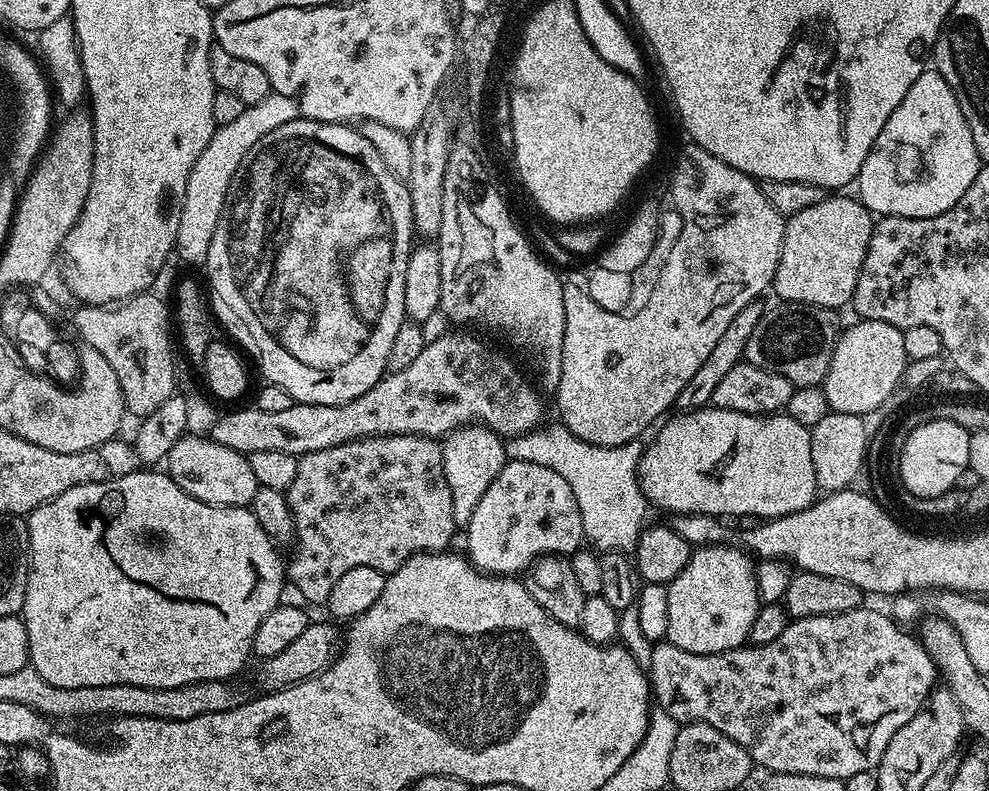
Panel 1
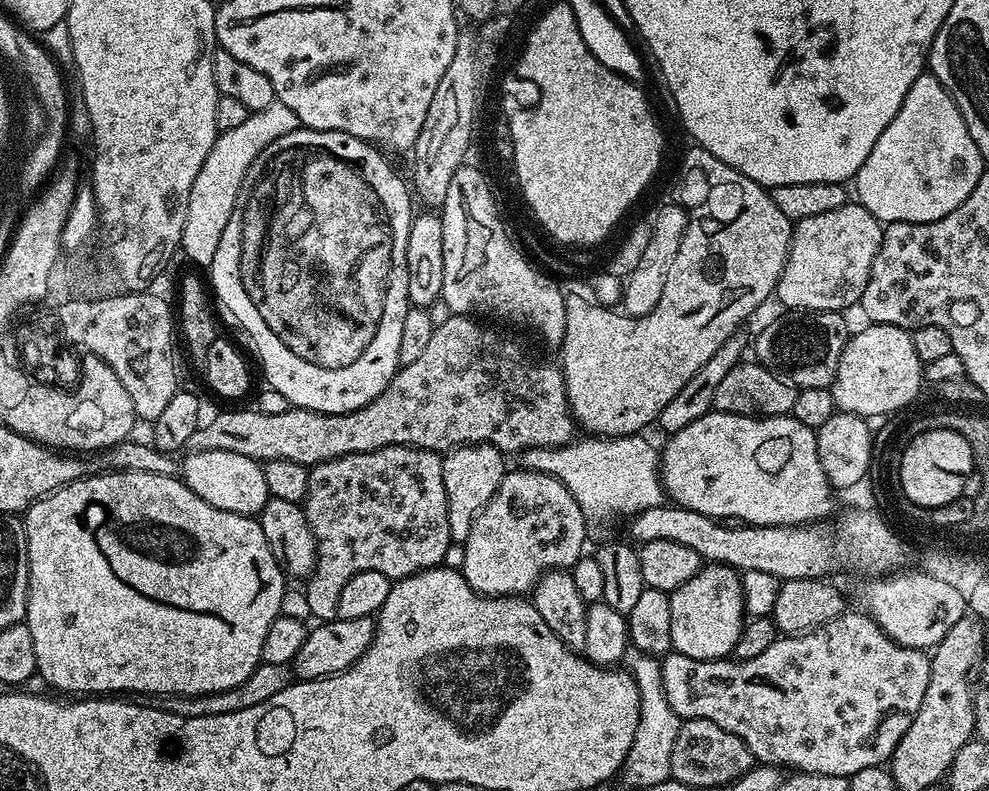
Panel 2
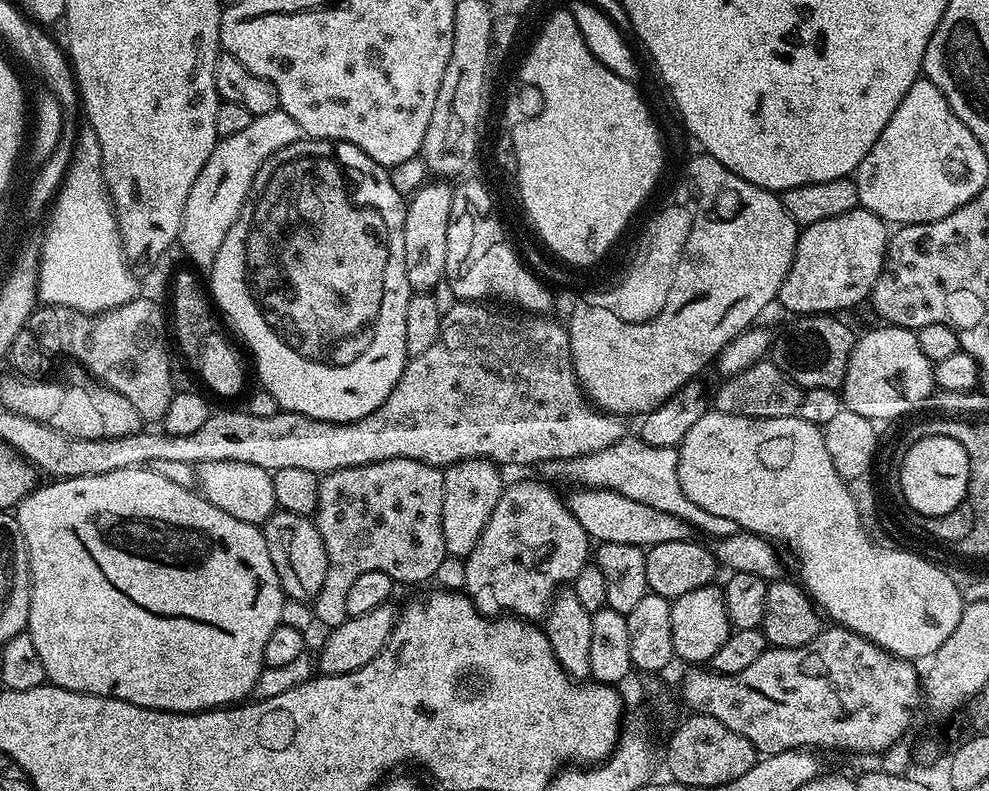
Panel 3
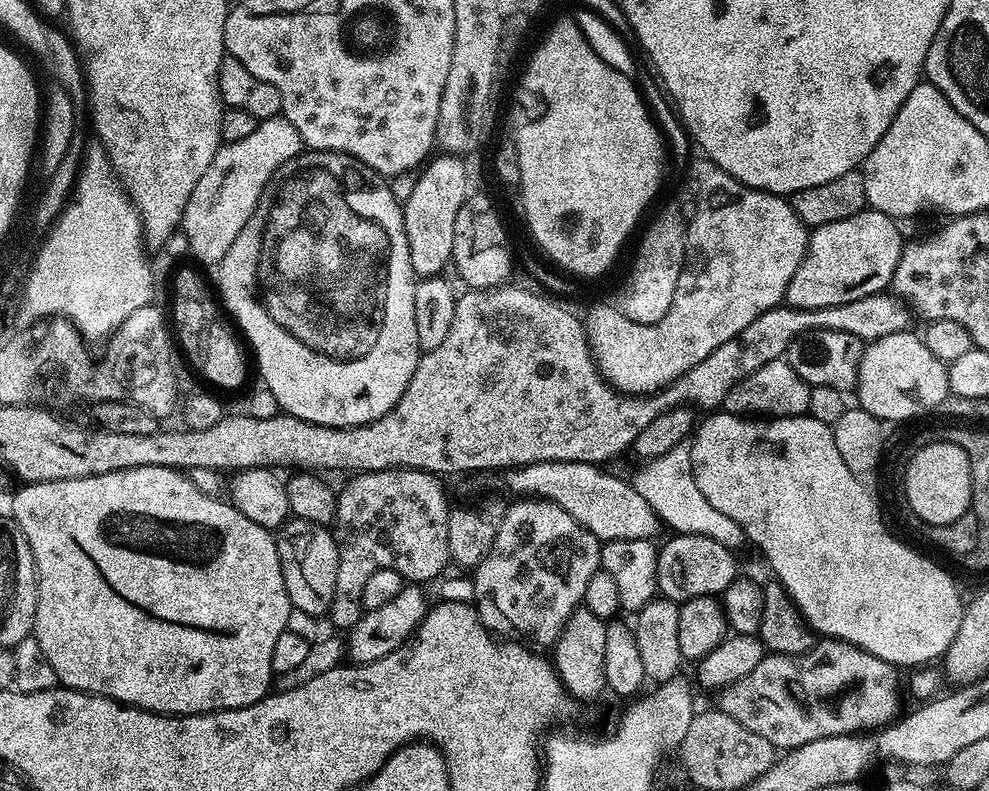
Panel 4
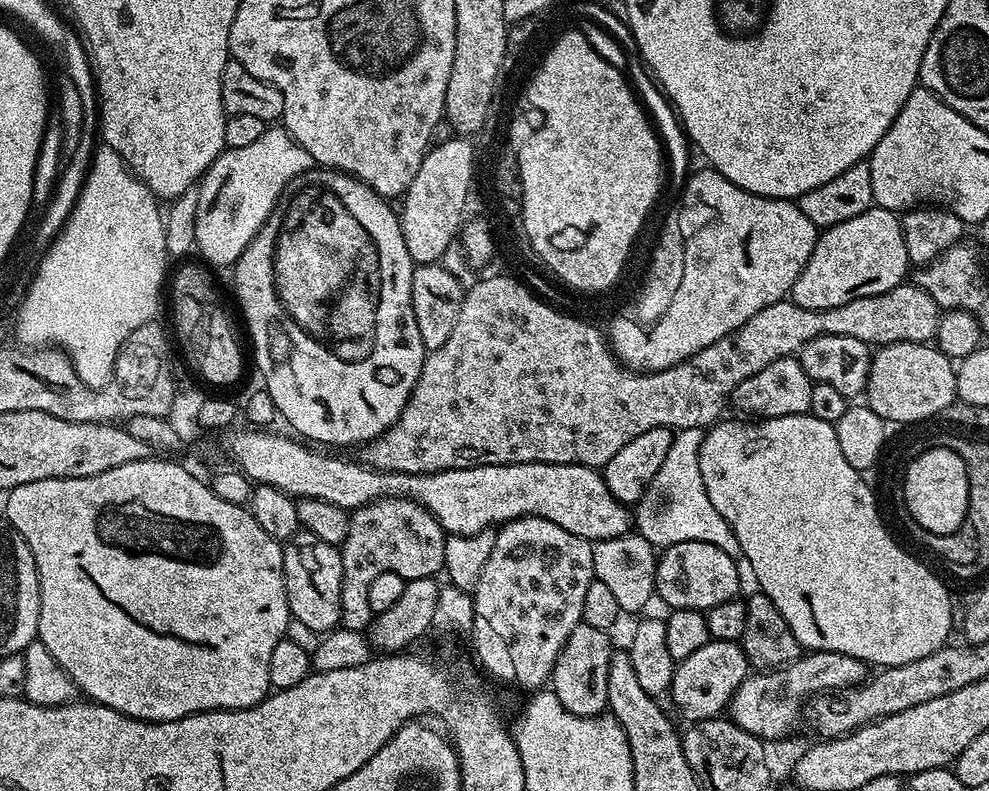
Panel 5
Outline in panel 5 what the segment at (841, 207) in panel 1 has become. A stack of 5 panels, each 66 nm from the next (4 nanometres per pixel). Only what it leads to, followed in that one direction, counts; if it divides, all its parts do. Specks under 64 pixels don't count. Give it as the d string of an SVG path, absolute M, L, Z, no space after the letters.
M873 206L858 214L858 218L838 222L838 226L830 226L817 235L814 254L810 254L810 262L806 262L802 274L798 274L798 282L794 282L790 299L806 310L830 310L834 306L846 306L846 302L854 302L854 298L866 298L894 290L905 283L907 276L904 275L908 268L910 261L906 254L906 242L902 238L900 216L885 208Z

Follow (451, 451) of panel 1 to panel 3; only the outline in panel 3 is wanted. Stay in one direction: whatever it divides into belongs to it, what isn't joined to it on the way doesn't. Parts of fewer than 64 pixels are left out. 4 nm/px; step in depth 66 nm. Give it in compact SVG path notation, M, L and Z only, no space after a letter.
M463 460L443 469L442 538L449 557L466 558L478 544L478 538L482 530L486 530L486 522L490 522L490 514L494 514L494 506L498 506L498 498L502 498L506 487L500 472L491 460Z

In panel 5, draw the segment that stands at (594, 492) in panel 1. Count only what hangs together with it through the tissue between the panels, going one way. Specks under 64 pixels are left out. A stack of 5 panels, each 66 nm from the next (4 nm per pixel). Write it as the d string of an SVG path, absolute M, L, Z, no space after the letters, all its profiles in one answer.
M682 428L673 435L670 454L666 454L666 462L662 462L662 470L658 470L654 481L654 492L660 495L661 504L657 506L656 512L645 514L642 534L657 550L669 548L678 542L710 542L718 546L718 550L726 550L726 554L736 558L740 556L738 538L726 518L722 518L722 514L714 510L714 502L710 502L710 494L706 494L706 482L702 482L702 470L698 470L698 454L704 441L704 433L703 428Z

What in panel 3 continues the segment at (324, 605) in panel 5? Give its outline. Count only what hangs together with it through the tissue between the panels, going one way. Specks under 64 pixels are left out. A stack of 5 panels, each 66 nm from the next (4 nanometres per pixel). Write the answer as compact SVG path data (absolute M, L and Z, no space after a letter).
M277 510L262 525L262 531L266 538L266 550L270 550L270 562L274 562L274 570L278 570L285 597L289 600L315 601L318 590L322 590L322 582L326 582L328 569L326 546L322 542L322 534L318 534L315 519Z

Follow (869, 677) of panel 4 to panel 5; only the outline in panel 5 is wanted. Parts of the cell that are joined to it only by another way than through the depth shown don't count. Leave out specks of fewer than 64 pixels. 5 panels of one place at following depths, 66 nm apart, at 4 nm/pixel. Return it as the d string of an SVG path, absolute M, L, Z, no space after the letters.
M813 652L811 654L804 654L801 655L800 659L792 661L791 664L785 667L771 670L756 670L747 675L732 695L730 701L730 719L742 730L760 737L765 742L780 740L783 736L791 734L792 727L799 722L800 716L802 720L802 709L806 704L804 696L812 698L817 694L827 693L829 690L851 688L859 685L865 679L865 676L866 665L864 661L854 658L850 654L842 654L841 652Z

